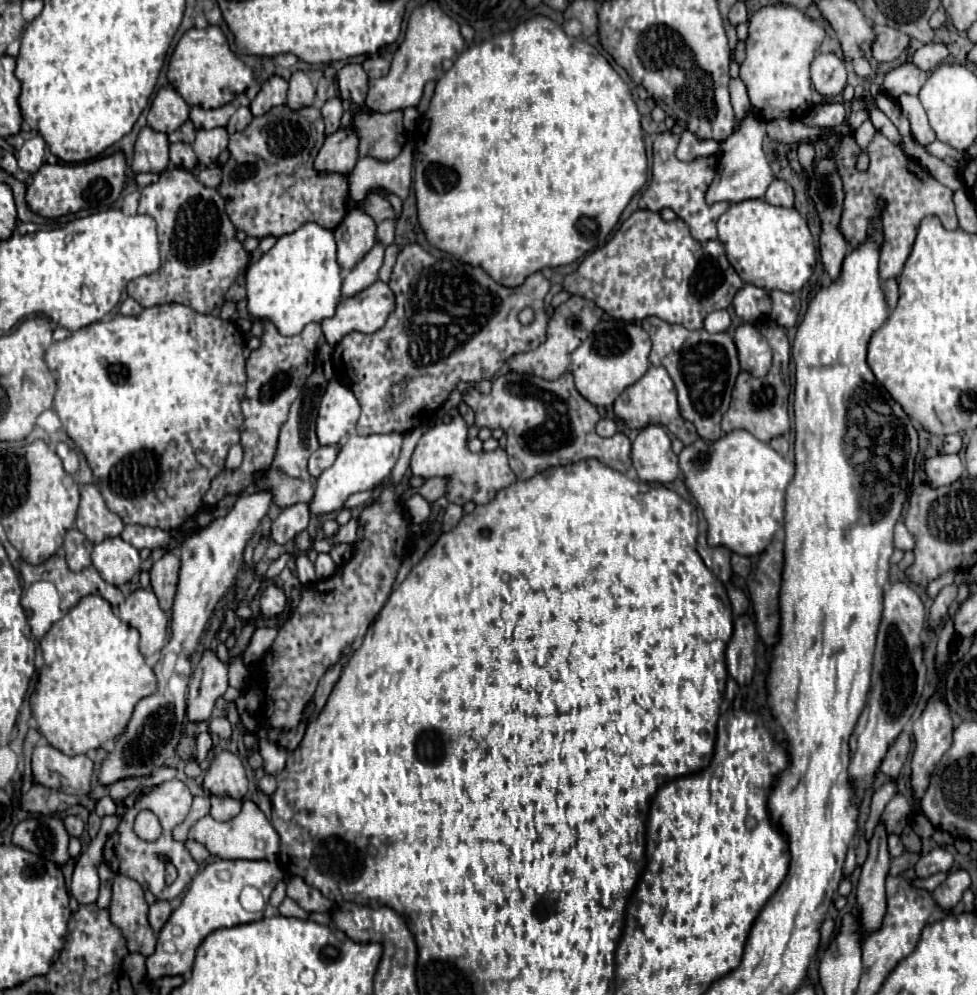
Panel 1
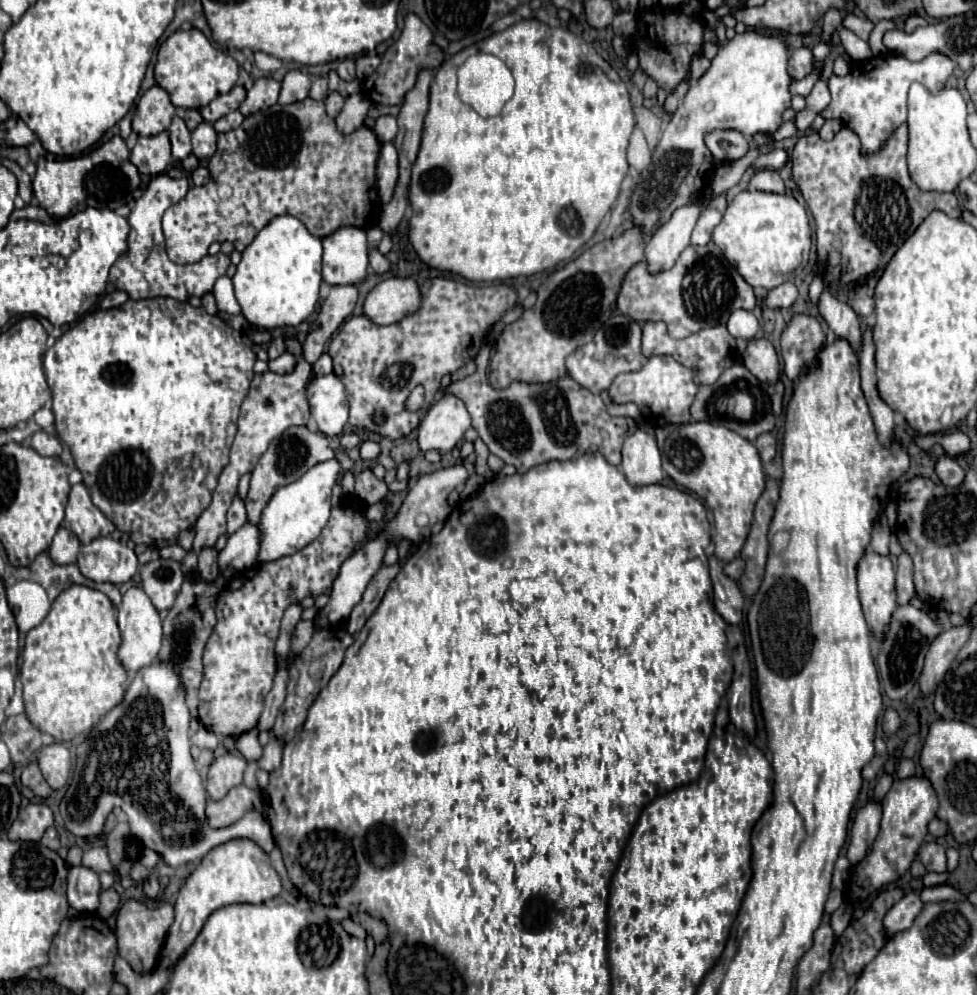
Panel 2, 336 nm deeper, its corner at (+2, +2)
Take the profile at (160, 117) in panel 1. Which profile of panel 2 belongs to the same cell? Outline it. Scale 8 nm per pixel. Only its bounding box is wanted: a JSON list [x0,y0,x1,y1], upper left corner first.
[133,86,175,136]

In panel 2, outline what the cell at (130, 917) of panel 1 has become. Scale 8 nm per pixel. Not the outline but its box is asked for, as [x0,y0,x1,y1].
[115,900,173,972]

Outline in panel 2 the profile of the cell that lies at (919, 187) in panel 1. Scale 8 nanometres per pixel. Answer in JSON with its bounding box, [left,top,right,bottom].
[791,124,961,316]

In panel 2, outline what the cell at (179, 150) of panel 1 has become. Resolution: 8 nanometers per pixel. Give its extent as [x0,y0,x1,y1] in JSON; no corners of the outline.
[169,116,191,160]

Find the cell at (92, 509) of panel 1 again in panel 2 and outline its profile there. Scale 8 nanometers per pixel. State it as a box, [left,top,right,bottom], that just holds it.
[63,482,115,544]

